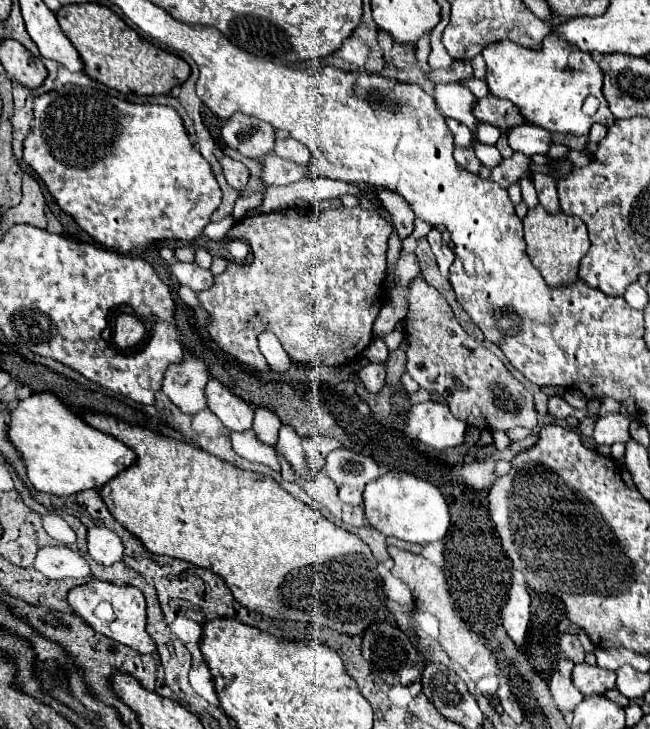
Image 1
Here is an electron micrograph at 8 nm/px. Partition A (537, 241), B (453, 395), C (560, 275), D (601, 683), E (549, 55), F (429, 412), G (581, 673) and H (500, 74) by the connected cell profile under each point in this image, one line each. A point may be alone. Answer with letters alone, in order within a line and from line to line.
A C
B
D G
E H
F

